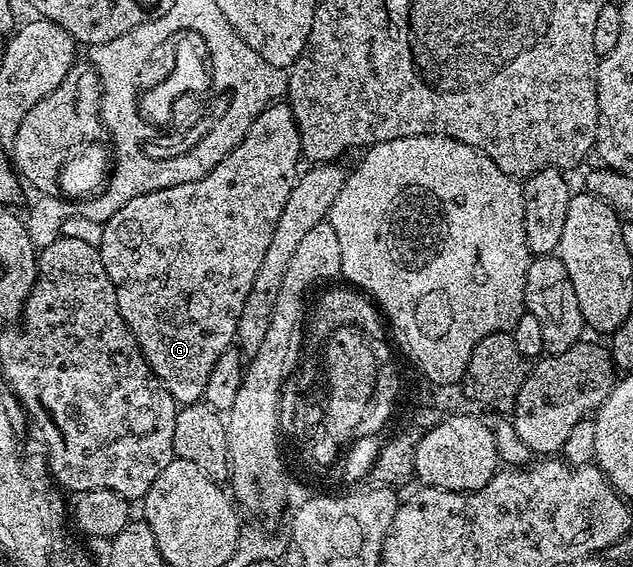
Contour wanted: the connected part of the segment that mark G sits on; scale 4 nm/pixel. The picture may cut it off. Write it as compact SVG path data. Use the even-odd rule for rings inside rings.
M271 102L266 107L259 108L250 117L246 131L237 144L233 146L231 152L216 161L196 181L171 185L168 188L154 188L149 193L142 193L137 197L129 198L102 222L101 240L97 247L99 265L103 267L103 274L107 277L107 283L113 289L113 299L116 306L119 307L121 318L129 326L135 341L139 343L145 362L150 366L152 374L163 383L163 389L166 390L168 397L176 405L191 404L202 397L208 370L214 363L215 357L230 345L227 344L230 340L232 343L237 332L237 313L245 299L245 289L253 279L253 273L256 271L261 253L269 239L269 229L273 224L273 217L291 193L292 183L297 176L295 167L298 166L299 160L301 161L301 153L291 109L287 107L286 103Z

